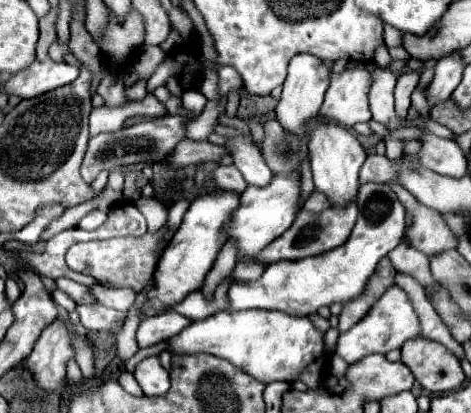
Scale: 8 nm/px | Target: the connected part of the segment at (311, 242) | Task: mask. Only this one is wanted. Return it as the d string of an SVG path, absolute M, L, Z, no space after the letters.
M355 202L349 204L347 208L327 208L321 216L309 216L305 210L301 210L293 228L289 228L283 236L279 236L271 244L267 244L267 248L263 248L253 258L253 262L273 264L273 262L279 262L279 260L301 260L301 258L307 258L307 256L319 256L323 252L329 252L329 250L341 246L349 238L353 226L355 226L357 214L359 212L357 212Z

